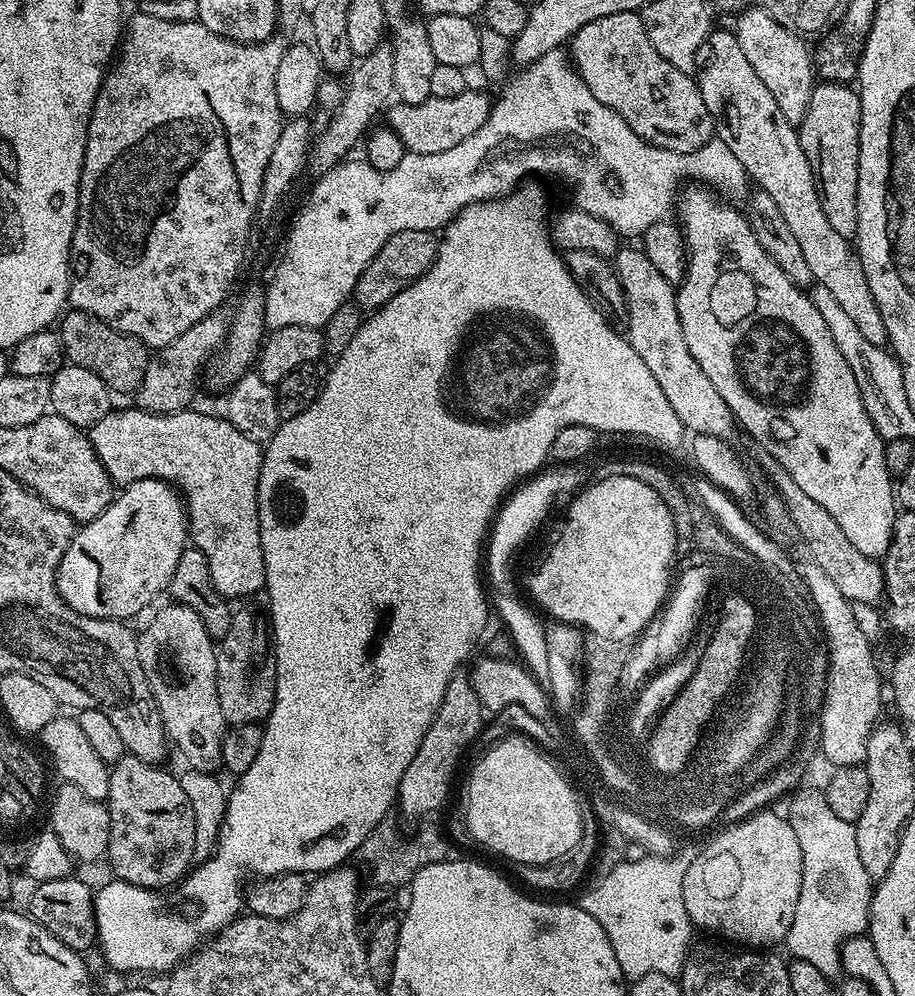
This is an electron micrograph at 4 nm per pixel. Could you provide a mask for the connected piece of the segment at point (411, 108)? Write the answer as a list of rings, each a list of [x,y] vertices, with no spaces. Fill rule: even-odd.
[[[465,90],[454,98],[438,98],[429,96],[426,102],[417,104],[393,103],[387,109],[387,127],[396,133],[396,136],[404,143],[407,151],[414,154],[442,154],[442,150],[450,150],[458,146],[466,138],[486,122],[486,118],[492,113],[493,101],[488,100],[484,92],[472,92]]]

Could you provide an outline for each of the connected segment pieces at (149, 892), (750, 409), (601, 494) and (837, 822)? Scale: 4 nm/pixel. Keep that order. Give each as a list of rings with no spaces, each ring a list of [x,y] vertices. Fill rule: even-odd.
[[[525,183],[517,188],[515,192],[510,192],[507,196],[501,196],[499,200],[483,200],[462,209],[448,223],[447,228],[443,229],[442,239],[439,241],[436,257],[430,266],[430,270],[426,274],[422,274],[422,278],[418,278],[410,286],[406,286],[406,290],[394,294],[390,298],[390,302],[386,302],[381,308],[377,308],[361,323],[358,334],[354,334],[354,339],[351,340],[350,346],[346,346],[346,350],[342,350],[342,354],[335,357],[333,364],[336,365],[327,369],[324,388],[318,394],[318,398],[306,410],[302,410],[302,414],[298,414],[289,420],[281,420],[278,430],[263,445],[264,457],[258,474],[258,522],[260,523],[262,554],[264,555],[264,565],[266,566],[264,582],[269,600],[269,609],[267,608],[267,611],[270,613],[270,636],[274,641],[276,654],[276,701],[272,707],[272,713],[269,714],[266,721],[264,737],[262,738],[262,750],[258,750],[258,758],[254,758],[254,766],[250,766],[250,770],[243,772],[235,781],[236,789],[231,789],[228,792],[228,809],[224,815],[224,827],[220,829],[216,851],[207,860],[203,861],[199,866],[193,867],[185,875],[178,885],[178,890],[172,890],[165,894],[163,891],[154,888],[134,886],[133,884],[127,884],[124,880],[112,878],[109,879],[109,884],[101,892],[97,891],[95,893],[98,948],[104,951],[104,960],[110,967],[117,968],[120,972],[171,973],[172,969],[180,967],[201,944],[205,943],[209,938],[215,937],[217,932],[223,930],[226,925],[232,923],[245,911],[246,883],[244,884],[244,879],[251,872],[257,872],[255,875],[260,878],[280,876],[283,872],[298,872],[301,874],[312,872],[311,874],[319,874],[321,872],[329,872],[331,868],[341,867],[347,861],[344,859],[351,852],[352,855],[359,853],[366,834],[370,834],[370,830],[374,830],[374,826],[381,824],[391,813],[388,811],[394,808],[397,803],[402,774],[406,774],[406,766],[410,766],[410,762],[414,762],[414,754],[418,754],[418,746],[422,746],[422,738],[426,734],[426,730],[430,730],[430,722],[434,722],[434,718],[438,714],[438,706],[442,706],[442,698],[446,694],[446,686],[450,686],[450,682],[461,671],[460,663],[475,650],[476,643],[479,642],[480,635],[483,634],[484,627],[488,624],[490,601],[486,595],[485,581],[482,579],[482,549],[485,547],[486,537],[492,526],[493,517],[505,497],[518,484],[527,480],[533,474],[540,472],[545,467],[546,462],[544,462],[544,459],[546,461],[549,459],[552,443],[554,442],[554,437],[558,434],[558,430],[566,430],[566,426],[581,424],[582,426],[595,428],[597,433],[600,434],[604,434],[604,432],[633,432],[636,436],[649,436],[650,439],[657,440],[660,444],[676,444],[683,436],[686,436],[684,424],[678,418],[678,414],[674,414],[674,406],[670,406],[670,402],[666,402],[666,394],[662,394],[662,386],[658,386],[658,381],[654,378],[654,374],[650,374],[650,369],[646,366],[646,362],[642,362],[642,358],[638,358],[634,346],[630,346],[630,342],[621,333],[620,336],[616,333],[619,331],[608,323],[607,315],[597,307],[589,293],[570,274],[565,257],[561,255],[556,245],[552,242],[550,228],[546,223],[546,216],[544,220],[544,192],[536,184],[539,183]]]
[[[688,186],[679,193],[678,212],[680,208],[680,220],[678,219],[678,224],[684,235],[684,250],[686,253],[684,279],[680,281],[676,288],[676,306],[678,308],[678,322],[682,324],[682,338],[686,338],[686,346],[690,346],[690,354],[694,354],[694,362],[698,362],[698,366],[702,366],[702,370],[706,373],[706,378],[710,378],[710,382],[714,382],[714,386],[718,389],[718,394],[722,394],[722,402],[726,402],[726,406],[730,406],[735,423],[739,425],[739,427],[741,424],[741,426],[744,427],[762,447],[764,447],[763,451],[767,453],[767,455],[773,456],[773,458],[784,467],[786,474],[790,474],[790,478],[794,478],[794,482],[798,482],[798,487],[800,487],[808,497],[814,498],[814,502],[818,502],[818,506],[822,506],[822,510],[826,510],[826,514],[830,514],[830,518],[834,518],[834,522],[838,522],[838,526],[842,526],[842,531],[846,534],[846,538],[857,548],[857,550],[862,550],[862,554],[866,554],[873,558],[882,558],[888,553],[888,547],[892,541],[894,522],[898,515],[898,505],[894,495],[894,480],[893,477],[889,476],[888,471],[886,470],[886,458],[884,457],[884,445],[886,441],[884,437],[878,434],[874,422],[870,422],[870,414],[866,414],[866,406],[862,402],[862,394],[858,390],[858,378],[854,378],[854,370],[850,370],[846,358],[842,358],[842,350],[838,350],[838,342],[834,342],[834,337],[830,335],[830,326],[826,326],[826,318],[822,318],[822,314],[818,314],[818,306],[814,306],[811,295],[809,295],[801,285],[790,282],[790,278],[786,278],[782,266],[778,266],[778,262],[774,262],[774,258],[770,258],[770,254],[766,254],[766,250],[762,250],[762,246],[758,242],[758,238],[750,226],[747,215],[745,215],[741,209],[739,212],[738,209],[731,208],[728,204],[731,203],[718,198],[715,191],[709,190],[704,186]]]
[[[611,476],[589,483],[568,505],[564,529],[545,554],[540,569],[529,578],[528,588],[533,598],[553,616],[553,621],[574,624],[581,630],[596,628],[604,636],[628,636],[628,632],[636,632],[652,616],[652,608],[659,608],[656,600],[662,600],[660,592],[666,592],[664,572],[668,572],[672,543],[678,539],[674,518],[666,502],[646,482],[629,476]]]
[[[800,786],[788,801],[786,819],[802,850],[802,890],[786,947],[795,959],[810,962],[825,978],[832,978],[835,972],[841,971],[840,950],[844,941],[867,933],[874,882],[858,859],[856,825],[846,822],[846,818],[838,818],[830,810],[819,787]]]

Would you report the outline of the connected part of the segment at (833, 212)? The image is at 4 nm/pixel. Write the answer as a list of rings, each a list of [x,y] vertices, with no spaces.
[[[820,82],[812,89],[810,106],[798,126],[802,150],[806,150],[806,162],[814,174],[814,186],[818,190],[818,202],[822,202],[822,214],[830,226],[851,241],[858,230],[858,158],[860,157],[860,94],[855,87],[844,82]]]

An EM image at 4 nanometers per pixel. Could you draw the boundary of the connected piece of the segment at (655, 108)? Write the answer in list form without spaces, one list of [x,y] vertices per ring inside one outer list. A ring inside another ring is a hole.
[[[639,11],[606,14],[606,18],[586,22],[573,34],[571,48],[570,63],[582,82],[590,86],[590,94],[594,94],[602,106],[610,106],[610,110],[618,113],[626,126],[630,126],[630,130],[637,132],[647,144],[674,150],[678,154],[690,154],[714,139],[710,110],[706,110],[706,102],[702,102],[699,83],[689,73],[678,70],[678,66],[670,66],[670,62],[654,50],[644,33],[644,22]]]

